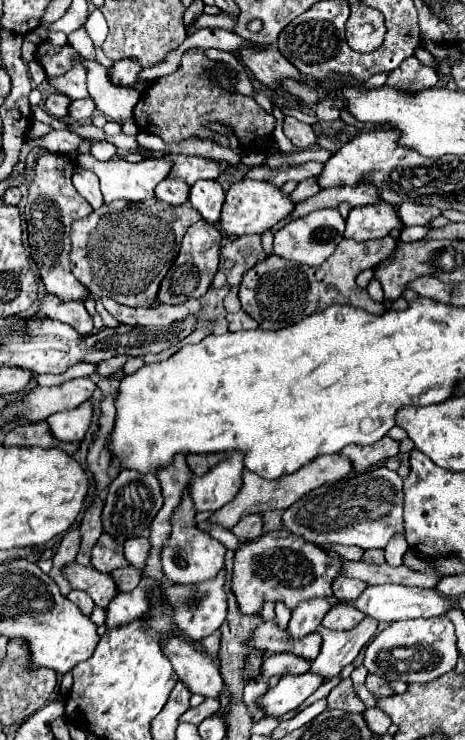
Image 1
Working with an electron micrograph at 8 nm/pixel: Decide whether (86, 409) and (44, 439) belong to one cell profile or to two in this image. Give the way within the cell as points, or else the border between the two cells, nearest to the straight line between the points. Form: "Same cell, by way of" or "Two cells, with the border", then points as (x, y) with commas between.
Two cells, with the border (47, 421), (51, 434), (53, 435), (53, 438), (55, 438), (56, 441), (58, 441), (58, 443), (80, 443)

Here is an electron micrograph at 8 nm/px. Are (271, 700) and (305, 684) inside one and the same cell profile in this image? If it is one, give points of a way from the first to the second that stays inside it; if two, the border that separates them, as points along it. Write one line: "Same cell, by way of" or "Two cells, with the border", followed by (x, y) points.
Same cell, by way of (290, 689)

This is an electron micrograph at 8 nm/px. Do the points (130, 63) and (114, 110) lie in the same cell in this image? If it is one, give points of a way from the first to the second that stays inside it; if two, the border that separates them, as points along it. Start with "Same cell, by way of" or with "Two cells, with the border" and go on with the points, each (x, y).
Two cells, with the border (108, 69), (109, 79), (112, 82), (112, 84), (114, 84), (114, 86), (135, 87)

